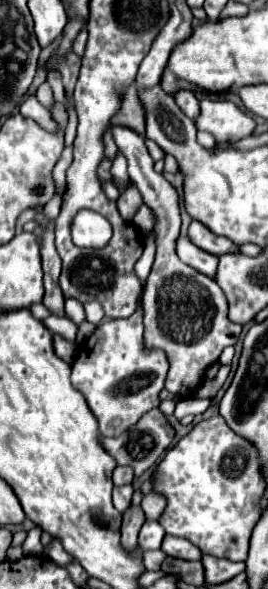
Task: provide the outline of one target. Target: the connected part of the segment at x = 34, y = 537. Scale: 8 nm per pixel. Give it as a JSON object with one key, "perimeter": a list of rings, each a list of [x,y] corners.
{"perimeter":[[[35,526],[27,534],[23,543],[23,555],[43,555],[44,547],[41,543],[42,530],[39,526]]]}

